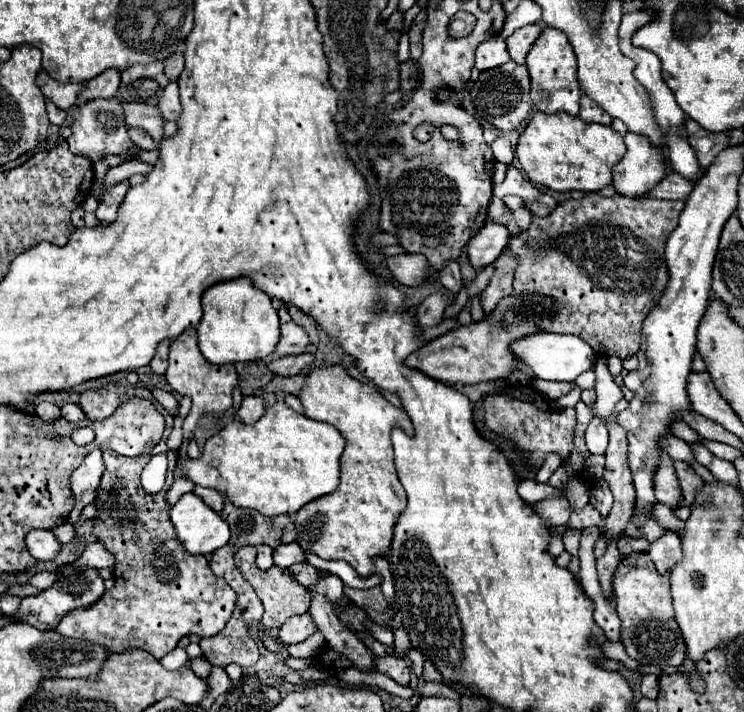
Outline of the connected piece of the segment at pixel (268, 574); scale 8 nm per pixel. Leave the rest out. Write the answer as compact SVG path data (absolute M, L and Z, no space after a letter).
M251 545L249 547L241 547L235 553L235 563L237 563L239 571L243 573L243 577L253 585L253 589L259 595L261 603L265 605L265 613L263 613L260 626L266 631L273 631L273 629L279 629L285 623L287 617L297 615L297 613L305 613L305 609L309 609L309 605L311 605L311 597L309 597L307 587L299 585L297 579L292 577L288 569L279 569L279 567L273 565L271 569L261 571L255 565L255 557L257 557L257 549L255 547L251 547Z

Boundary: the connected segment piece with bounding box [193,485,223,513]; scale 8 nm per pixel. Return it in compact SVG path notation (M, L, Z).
M197 485L197 487L193 489L193 493L195 493L197 497L201 497L201 499L205 501L205 505L209 505L213 511L221 513L221 509L223 509L223 497L221 497L215 489L207 489L207 487Z

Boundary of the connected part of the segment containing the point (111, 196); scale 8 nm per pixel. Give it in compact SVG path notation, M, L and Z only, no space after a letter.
M121 181L117 183L113 189L109 189L109 193L105 193L105 197L101 197L101 203L95 211L95 215L103 221L103 223L113 223L117 217L117 211L125 199L125 193L129 189L129 181Z

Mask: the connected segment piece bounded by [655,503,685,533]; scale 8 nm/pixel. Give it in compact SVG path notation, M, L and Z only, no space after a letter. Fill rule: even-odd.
M657 503L657 513L655 513L655 519L665 525L667 529L671 531L677 531L677 533L683 533L685 531L685 521L681 521L673 509L669 509L667 505L659 505Z

